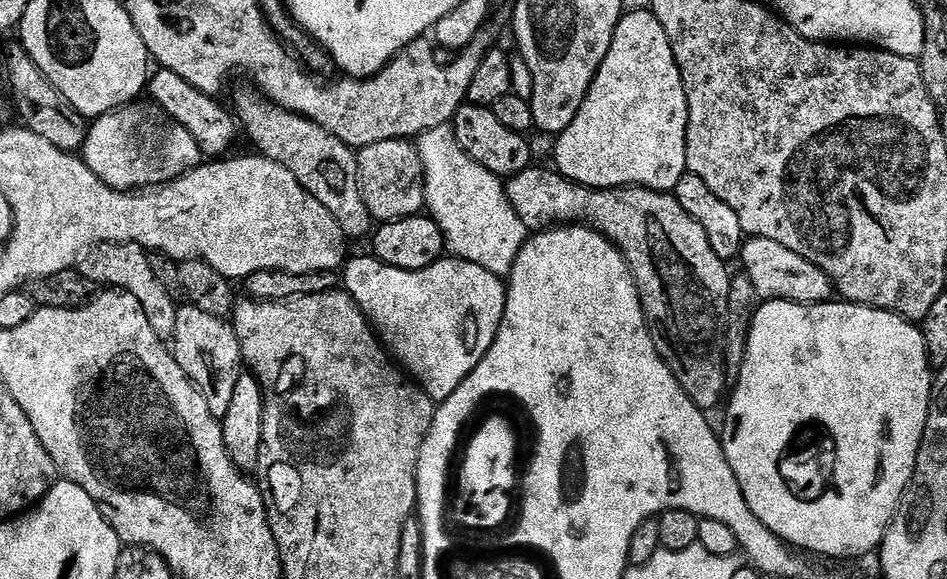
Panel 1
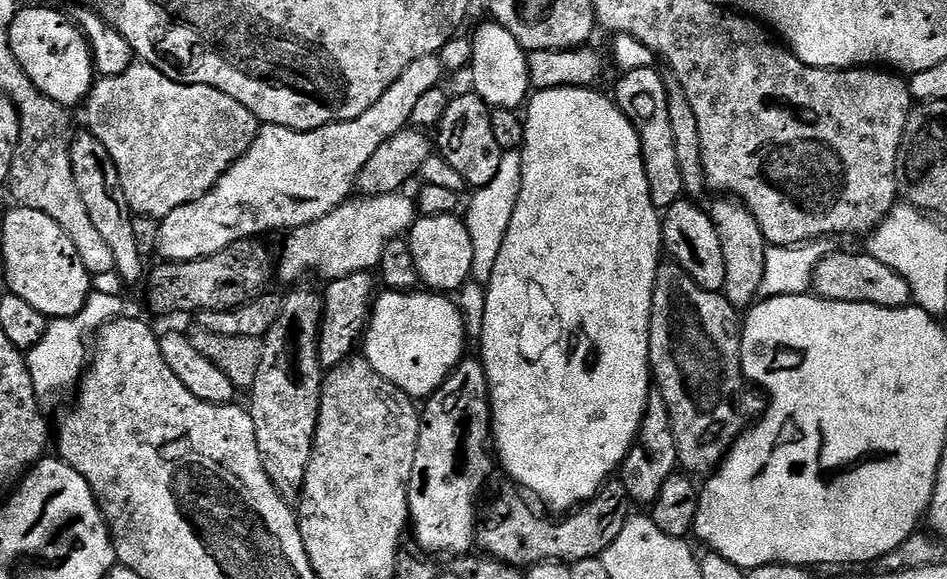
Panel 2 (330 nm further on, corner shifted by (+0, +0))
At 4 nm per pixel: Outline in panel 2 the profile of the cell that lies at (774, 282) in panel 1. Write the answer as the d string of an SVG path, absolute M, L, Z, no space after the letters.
M836 252L825 256L812 276L811 287L822 300L873 304L883 308L906 308L913 303L906 278L880 262L877 258L860 252Z

